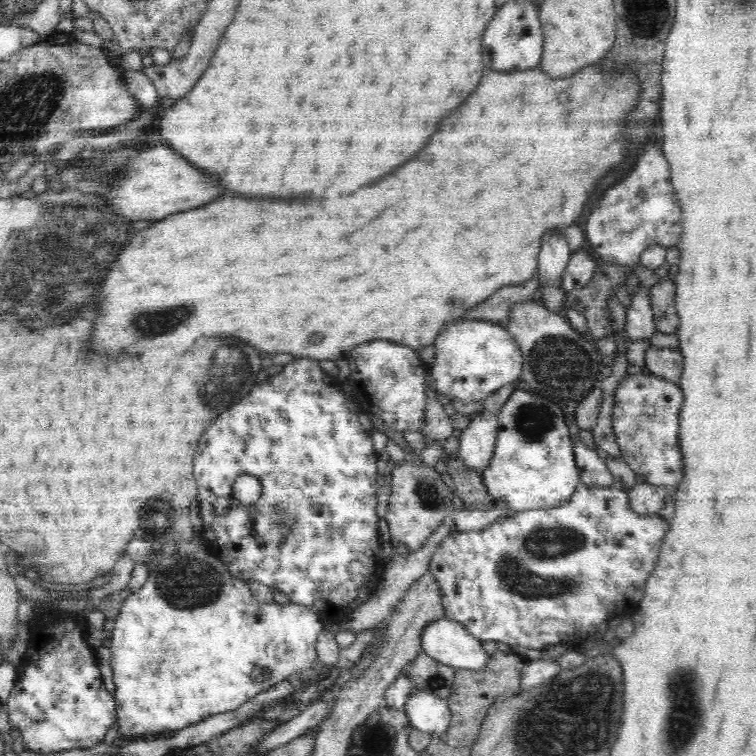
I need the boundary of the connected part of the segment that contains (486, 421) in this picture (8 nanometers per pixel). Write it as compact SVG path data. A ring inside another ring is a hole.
M485 409L480 414L474 414L471 417L471 421L459 437L459 458L463 460L469 470L481 473L486 470L486 466L490 466L490 460L494 456L498 429L497 417Z

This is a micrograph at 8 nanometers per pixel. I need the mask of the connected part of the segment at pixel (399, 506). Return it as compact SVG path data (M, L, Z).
M400 462L391 473L391 492L385 521L389 526L391 539L404 544L409 552L423 547L427 538L442 524L446 516L453 513L454 489L449 480L436 471L435 467L410 465Z

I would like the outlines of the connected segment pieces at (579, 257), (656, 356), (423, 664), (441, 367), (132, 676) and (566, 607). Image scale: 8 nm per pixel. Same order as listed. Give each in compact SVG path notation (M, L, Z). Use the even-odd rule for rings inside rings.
M581 251L572 254L561 276L561 289L565 290L565 294L569 295L572 290L584 288L592 278L596 265L596 259L590 253Z
M652 345L646 350L645 366L654 376L677 383L684 366L681 353L670 348L658 348Z
M422 652L410 662L404 673L415 682L413 693L428 692L447 699L455 686L457 669L438 662Z
M458 319L447 322L434 344L434 363L427 366L437 394L454 402L483 402L506 384L516 383L523 369L522 353L510 331L498 323Z
M198 532L198 535L192 542L187 542L185 536L176 541L177 551L172 557L157 552L154 562L148 566L150 575L144 586L126 598L118 618L115 618L115 628L110 639L109 649L111 650L112 676L116 692L114 698L117 705L120 736L126 736L126 738L132 738L135 741L139 741L140 738L152 741L158 736L168 734L168 732L172 734L172 732L185 729L187 726L197 725L198 722L202 722L214 714L237 710L264 690L288 680L298 672L308 670L310 666L314 666L314 662L318 658L315 644L324 626L321 618L318 617L320 614L316 613L312 607L299 606L283 598L272 603L259 602L249 590L246 581L233 578L225 564L208 553L208 549L204 547L201 532Z
M580 483L574 494L566 502L554 508L540 508L522 510L504 516L482 530L460 532L451 530L442 539L438 548L431 557L427 573L438 581L440 587L443 616L452 618L456 623L460 622L466 631L474 638L484 641L504 642L510 647L525 646L528 649L540 650L561 644L561 642L584 642L587 637L604 629L608 624L613 624L621 617L636 614L637 604L642 600L645 592L646 582L654 571L659 558L659 546L662 537L669 529L669 521L656 515L639 515L630 507L628 490L614 488L614 486L588 486Z

